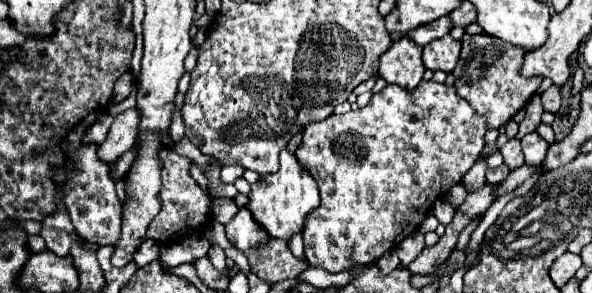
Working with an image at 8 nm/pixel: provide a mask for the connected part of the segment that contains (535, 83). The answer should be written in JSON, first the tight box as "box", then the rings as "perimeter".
{"box":[452,35,542,129],"perimeter":[[[464,35],[462,51],[456,69],[452,75],[456,77],[456,91],[462,99],[466,99],[478,115],[484,115],[488,121],[488,129],[500,129],[510,121],[516,111],[520,111],[534,91],[540,87],[542,77],[520,77],[520,67],[524,61],[524,49],[516,49],[510,43],[498,41],[498,37],[490,35]]]}

